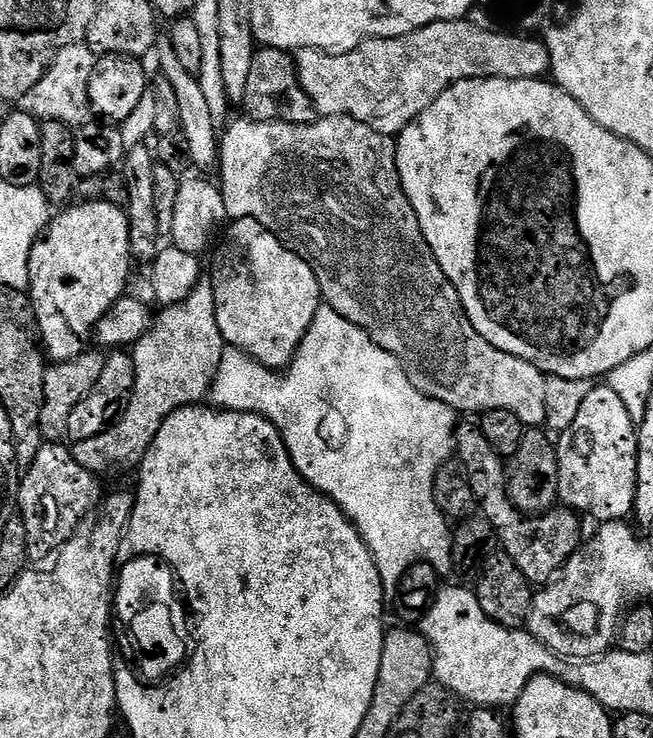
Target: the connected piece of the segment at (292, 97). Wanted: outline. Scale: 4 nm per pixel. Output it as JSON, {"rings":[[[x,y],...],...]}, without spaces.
{"rings":[[[281,48],[253,51],[249,64],[249,77],[245,80],[243,111],[261,124],[313,124],[318,113],[312,99],[300,85],[300,74],[295,59]]]}

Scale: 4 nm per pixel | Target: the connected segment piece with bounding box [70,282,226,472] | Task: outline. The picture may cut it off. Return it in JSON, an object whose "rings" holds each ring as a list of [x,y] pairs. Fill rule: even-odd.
{"rings":[[[200,282],[182,303],[165,307],[160,313],[148,333],[131,349],[132,388],[122,411],[96,437],[71,445],[71,456],[80,456],[77,466],[88,464],[88,472],[91,468],[120,468],[128,460],[143,460],[164,419],[180,408],[199,405],[203,401],[200,399],[212,391],[212,380],[226,345],[216,325],[211,287]]]}

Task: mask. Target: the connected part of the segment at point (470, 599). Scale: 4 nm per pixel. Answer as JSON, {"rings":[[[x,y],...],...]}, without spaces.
{"rings":[[[460,586],[443,588],[435,593],[432,603],[418,621],[418,632],[426,640],[431,658],[431,667],[426,669],[426,673],[440,685],[446,686],[461,701],[473,699],[491,705],[499,702],[506,710],[510,710],[529,679],[533,677],[534,670],[543,669],[540,667],[543,666],[546,657],[545,648],[526,630],[509,628],[493,622],[478,606],[473,589]]]}

